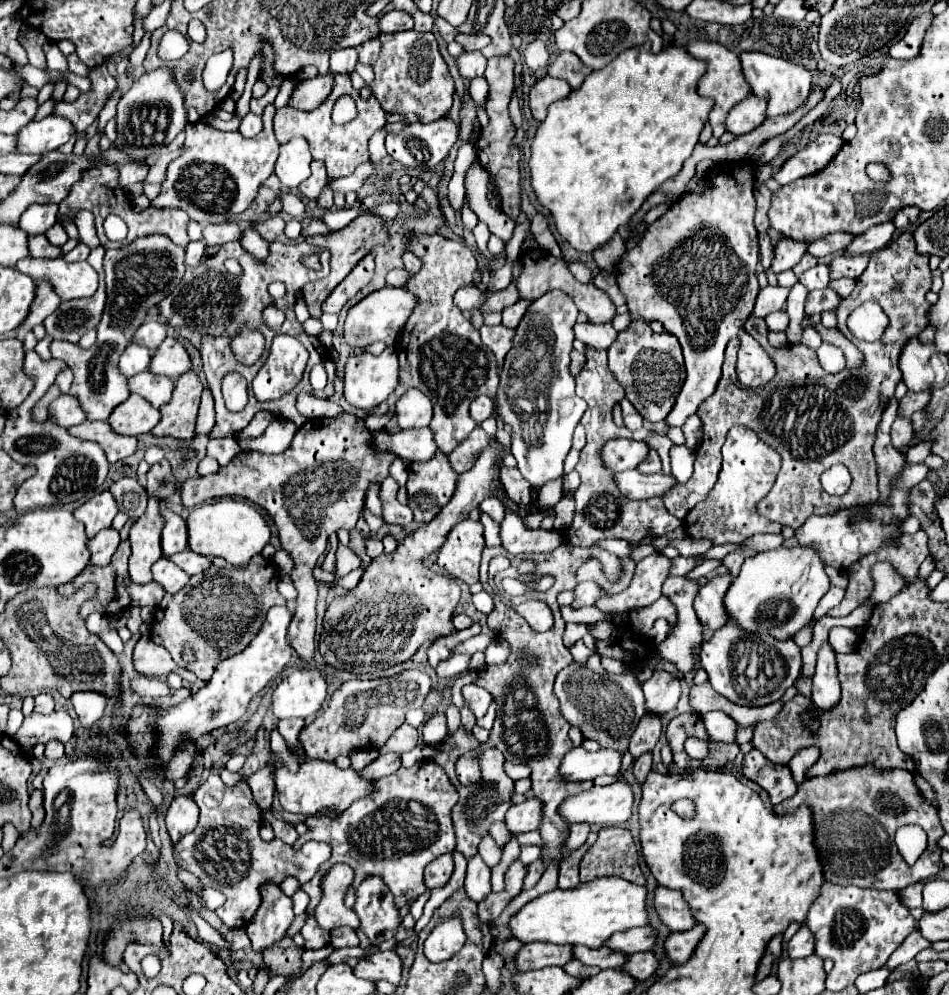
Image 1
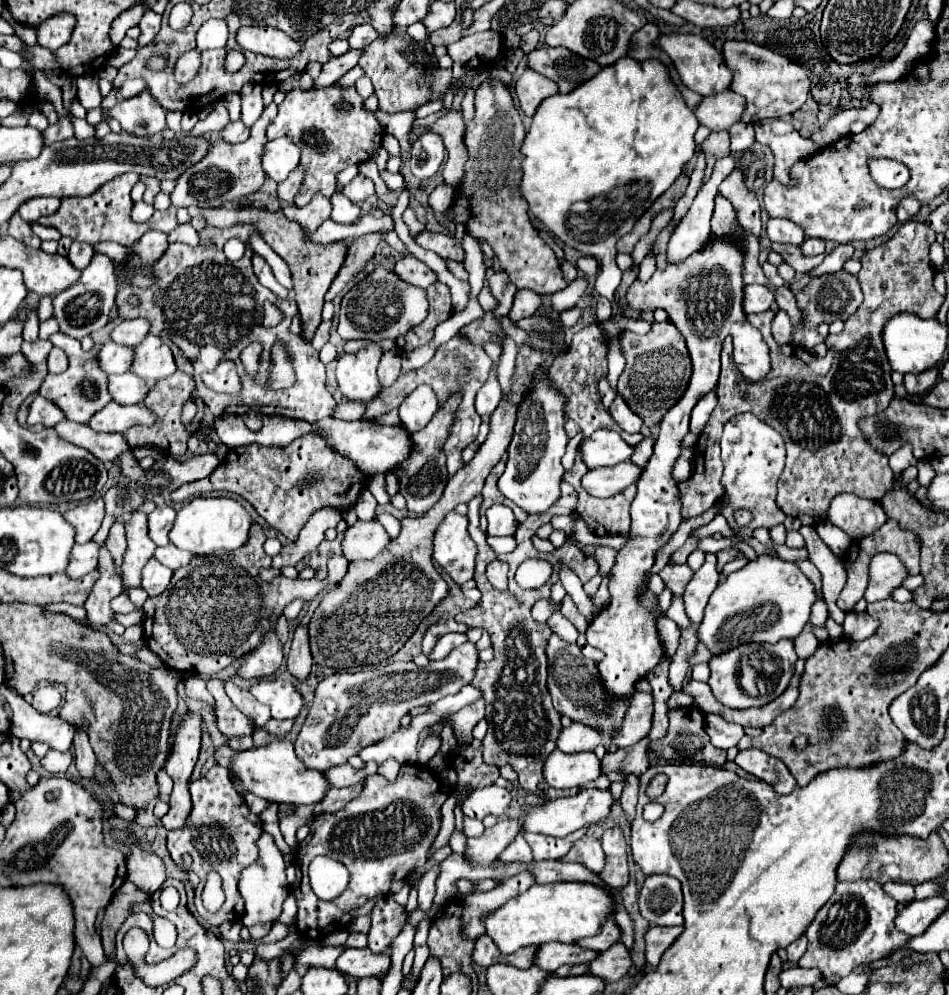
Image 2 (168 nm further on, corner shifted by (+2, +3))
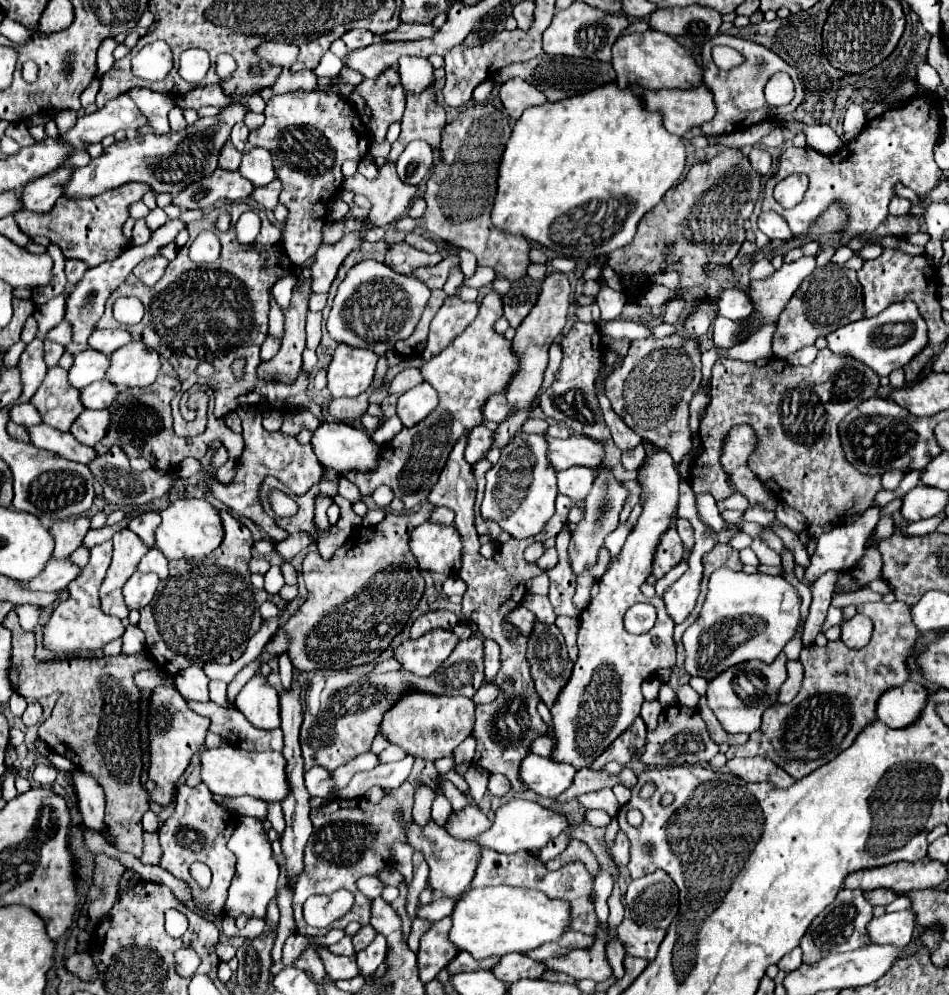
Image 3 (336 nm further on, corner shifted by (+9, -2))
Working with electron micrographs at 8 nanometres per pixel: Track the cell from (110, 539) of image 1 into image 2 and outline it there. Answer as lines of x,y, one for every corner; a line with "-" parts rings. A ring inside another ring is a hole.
97,542
75,544
73,550
71,550
69,566
67,566
65,572
67,572
71,578
81,578
81,576
89,574
91,570
97,568
99,550
101,550
101,544
97,544

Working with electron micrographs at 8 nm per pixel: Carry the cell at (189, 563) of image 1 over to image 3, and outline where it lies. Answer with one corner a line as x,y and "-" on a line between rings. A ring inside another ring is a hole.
150,549
142,557
142,561
138,565
138,571
142,571
142,573
156,573
160,579
166,579
166,575
168,575
168,559
158,549

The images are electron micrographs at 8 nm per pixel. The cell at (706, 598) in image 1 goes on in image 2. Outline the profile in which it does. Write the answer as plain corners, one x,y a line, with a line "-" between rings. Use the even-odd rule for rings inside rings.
707,554
705,564
693,574
691,582
687,584
687,590
683,594
685,600
685,612
691,618
693,624
699,624
703,618
703,610
709,602
709,596
719,584
719,572
717,572
717,558
715,554

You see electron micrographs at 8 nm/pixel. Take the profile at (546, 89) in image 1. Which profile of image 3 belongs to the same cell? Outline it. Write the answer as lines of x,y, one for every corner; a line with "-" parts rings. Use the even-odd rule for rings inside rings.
518,77
506,81
500,87
500,99
502,99
506,113
512,119
518,119
524,113
524,109
528,109
528,107
546,103
546,95
542,95
542,91
538,91
532,83
526,83

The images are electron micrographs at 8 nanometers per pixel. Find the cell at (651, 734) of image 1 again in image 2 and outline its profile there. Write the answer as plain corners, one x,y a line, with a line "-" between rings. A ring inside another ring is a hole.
643,738
641,742
637,742
637,746
631,746
629,750
607,752
603,758
603,774
617,772
621,768
625,774
641,776
649,768
647,756
649,756
649,738

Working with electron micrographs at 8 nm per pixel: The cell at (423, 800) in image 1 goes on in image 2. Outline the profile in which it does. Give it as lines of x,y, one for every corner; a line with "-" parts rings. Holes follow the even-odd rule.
403,764
393,782
383,778
381,774
373,774
363,782
363,792
359,794
359,798
351,800
337,814
315,818
313,824
311,824
309,836
297,848
297,866
299,866
299,872
301,872
301,882
299,882
299,892
295,892
297,902
299,902
299,916
297,916
295,926
297,926
299,934
307,940
317,940
319,942
329,932
343,930
353,918
363,916
363,914
369,912
369,908
377,900
377,894
389,894
389,888
391,888
393,880
407,880
409,874
415,868
423,866
427,862
427,850
433,844
435,836
439,834
441,806
447,800
449,792
451,792
449,786
441,784
441,778
437,778
437,772
431,772
427,766
421,766
421,764
-
325,854
335,858
335,860
341,860
343,864
347,864
347,868
351,872
351,882
349,882
347,890
333,902
319,900
313,894
313,890
309,886
309,878
307,878
309,862
315,856
325,856

